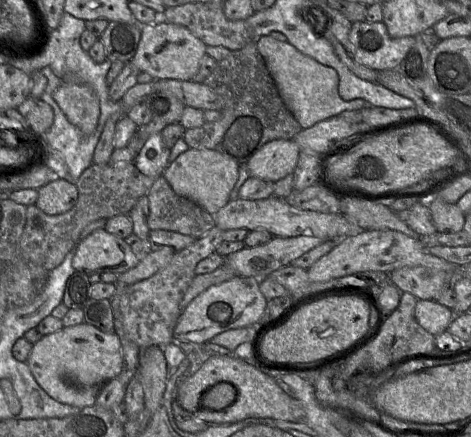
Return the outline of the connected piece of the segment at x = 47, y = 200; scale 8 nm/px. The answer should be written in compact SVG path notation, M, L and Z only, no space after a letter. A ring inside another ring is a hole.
M58 178L38 189L35 205L48 215L59 215L70 210L77 202L75 184Z

